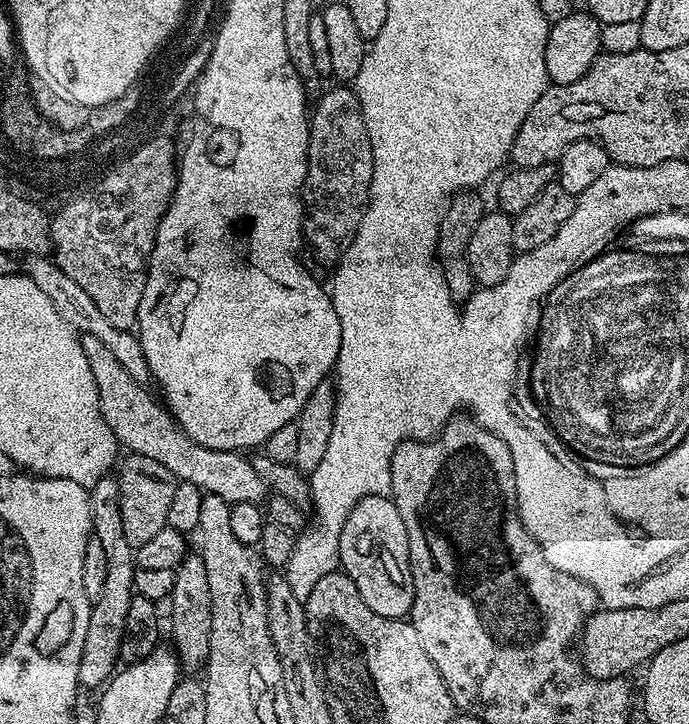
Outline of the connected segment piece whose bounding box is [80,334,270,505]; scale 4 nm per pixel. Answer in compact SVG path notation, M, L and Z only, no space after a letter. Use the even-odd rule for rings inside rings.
M94 334L81 335L80 345L86 354L86 362L90 362L94 384L98 386L102 418L106 418L106 426L110 426L121 449L128 448L124 450L133 456L162 462L162 466L166 466L166 470L170 470L177 481L195 484L201 493L217 496L231 505L238 502L260 504L269 495L268 485L258 478L258 470L254 470L247 455L239 451L210 450L206 446L198 446L184 433L167 407L155 395L152 397L147 392L149 389L134 382L134 378L122 370L118 358L114 358L114 354L110 354L110 350L106 350L106 346L94 338Z

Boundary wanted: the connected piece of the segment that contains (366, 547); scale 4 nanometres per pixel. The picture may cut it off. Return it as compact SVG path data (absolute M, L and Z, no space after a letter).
M387 495L362 498L350 510L340 535L339 567L358 586L362 602L366 602L374 614L398 620L411 613L414 582L408 557L406 522L402 522L398 506Z

